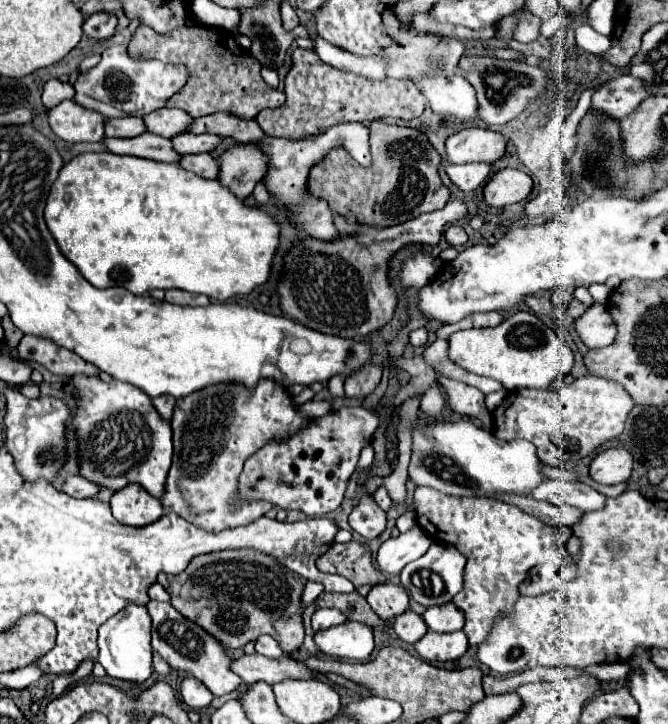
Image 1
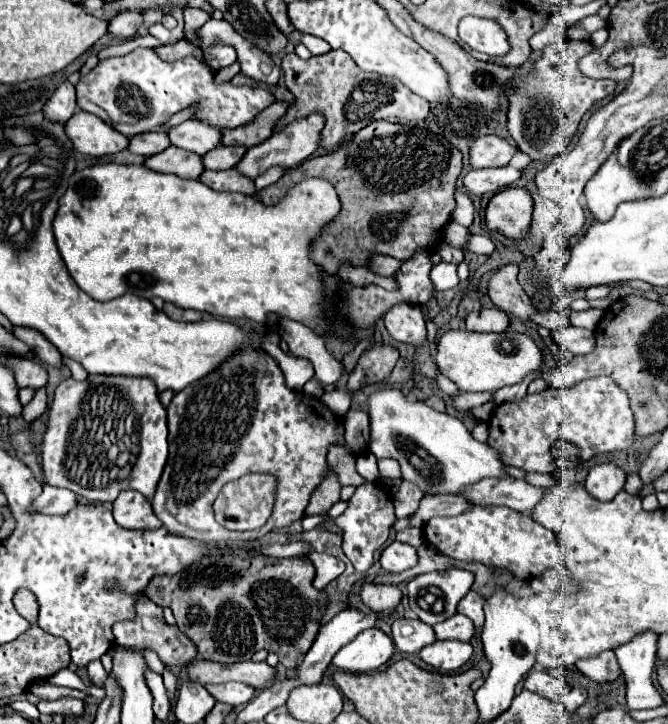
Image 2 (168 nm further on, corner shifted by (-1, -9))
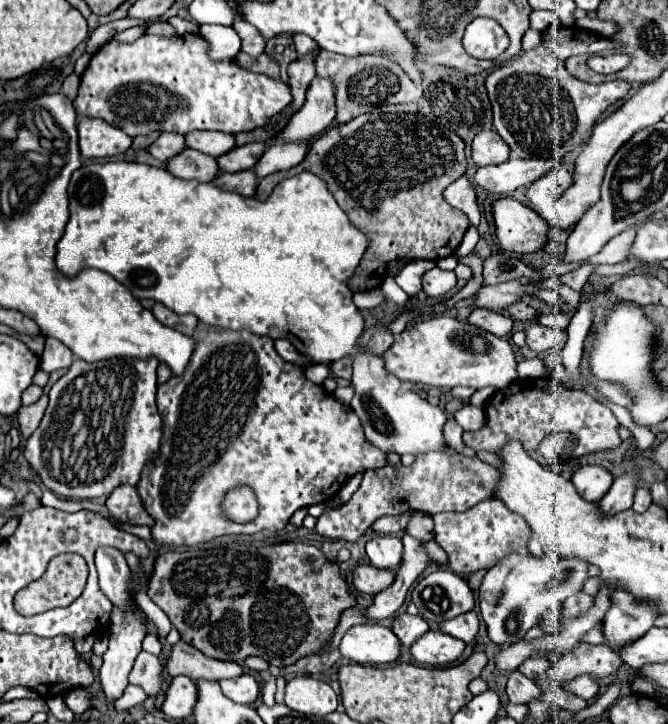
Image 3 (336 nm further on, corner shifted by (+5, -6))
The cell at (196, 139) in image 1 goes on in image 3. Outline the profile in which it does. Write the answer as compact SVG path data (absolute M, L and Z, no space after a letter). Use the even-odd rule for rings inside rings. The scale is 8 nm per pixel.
M254 142L246 146L236 146L230 152L222 154L218 158L218 168L220 172L240 172L240 170L250 170L266 150L266 144Z

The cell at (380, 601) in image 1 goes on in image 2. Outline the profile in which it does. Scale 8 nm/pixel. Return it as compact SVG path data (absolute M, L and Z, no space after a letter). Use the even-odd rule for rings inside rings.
M364 583L360 591L362 603L370 607L376 613L388 613L394 611L396 605L402 599L402 591L398 585L374 585L374 583Z

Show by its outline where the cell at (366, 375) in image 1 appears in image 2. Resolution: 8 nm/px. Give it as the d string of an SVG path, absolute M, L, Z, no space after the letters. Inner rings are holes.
M376 345L364 351L350 373L348 379L348 391L358 391L362 385L374 385L384 379L388 379L390 371L394 369L398 361L398 351L390 345Z

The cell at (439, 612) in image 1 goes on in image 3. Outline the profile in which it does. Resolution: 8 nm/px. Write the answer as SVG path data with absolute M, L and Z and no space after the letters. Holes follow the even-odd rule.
M466 612L462 616L440 622L440 630L454 636L454 638L460 638L460 640L464 640L468 644L468 642L474 640L474 636L478 632L478 624L480 624L478 616L474 612Z

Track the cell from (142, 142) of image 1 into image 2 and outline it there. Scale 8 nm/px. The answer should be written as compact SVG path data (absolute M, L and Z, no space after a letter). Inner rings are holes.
M168 147L168 151L152 155L152 159L146 159L146 167L158 173L172 173L182 179L198 179L204 173L202 157L180 147Z

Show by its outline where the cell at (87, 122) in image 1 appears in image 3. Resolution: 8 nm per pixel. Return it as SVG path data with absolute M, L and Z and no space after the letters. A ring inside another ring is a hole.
M88 116L78 120L78 138L82 158L104 158L122 154L132 144L132 138L120 128Z

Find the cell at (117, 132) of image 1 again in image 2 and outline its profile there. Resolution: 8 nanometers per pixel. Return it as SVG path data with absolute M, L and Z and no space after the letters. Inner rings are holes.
M152 131L152 133L144 133L144 135L136 135L130 139L130 145L128 145L128 151L136 153L136 155L142 155L142 157L152 157L156 153L162 153L164 149L168 149L172 143L168 139L166 133L162 131Z

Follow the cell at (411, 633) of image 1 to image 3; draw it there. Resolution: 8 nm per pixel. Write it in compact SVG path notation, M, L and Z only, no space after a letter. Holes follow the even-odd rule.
M400 614L400 616L394 618L392 630L394 630L394 634L398 636L398 640L400 640L404 646L412 646L424 632L430 630L430 626L428 626L428 622L426 622L422 616Z

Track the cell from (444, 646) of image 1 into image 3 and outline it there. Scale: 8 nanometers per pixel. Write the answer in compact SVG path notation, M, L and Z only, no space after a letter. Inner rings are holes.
M428 630L412 644L412 656L420 664L444 666L458 660L464 652L466 644L458 638L452 638L440 630Z

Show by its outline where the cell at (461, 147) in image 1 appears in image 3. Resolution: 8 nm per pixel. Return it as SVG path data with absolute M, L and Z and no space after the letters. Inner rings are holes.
M494 130L478 132L478 136L472 142L472 160L476 162L476 166L502 164L502 160L508 160L508 156L508 144Z

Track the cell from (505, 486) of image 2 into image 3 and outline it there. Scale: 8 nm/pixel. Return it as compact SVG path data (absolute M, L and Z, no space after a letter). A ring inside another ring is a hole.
M428 452L424 456L418 456L410 466L402 466L402 464L396 464L396 466L384 466L384 468L378 468L378 470L366 470L364 474L364 480L360 484L360 488L352 494L352 498L342 504L340 508L334 508L334 510L328 510L324 512L320 518L318 518L318 524L316 524L316 532L320 536L326 536L326 538L332 538L332 540L346 540L346 542L358 542L366 530L378 520L382 518L384 514L402 514L406 510L420 510L424 514L438 514L438 512L464 512L468 510L470 506L482 502L482 500L488 500L488 498L494 498L496 496L496 486L500 482L500 472L496 468L492 468L490 464L478 460L478 458L466 458L462 454L454 454L454 456L448 456L448 454L442 454L442 452Z

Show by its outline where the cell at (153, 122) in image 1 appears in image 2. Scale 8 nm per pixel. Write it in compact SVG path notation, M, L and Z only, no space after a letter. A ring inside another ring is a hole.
M188 119L178 127L168 131L172 143L180 149L192 151L196 155L206 155L222 143L222 131L218 127L208 127L196 119Z

